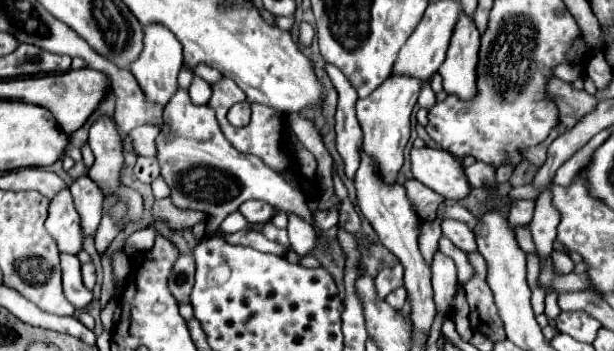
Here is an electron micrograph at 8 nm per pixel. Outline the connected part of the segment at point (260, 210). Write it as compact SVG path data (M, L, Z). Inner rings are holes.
M246 201L246 203L242 203L240 213L250 223L264 223L266 219L274 217L274 209L268 203L262 203L262 201Z

